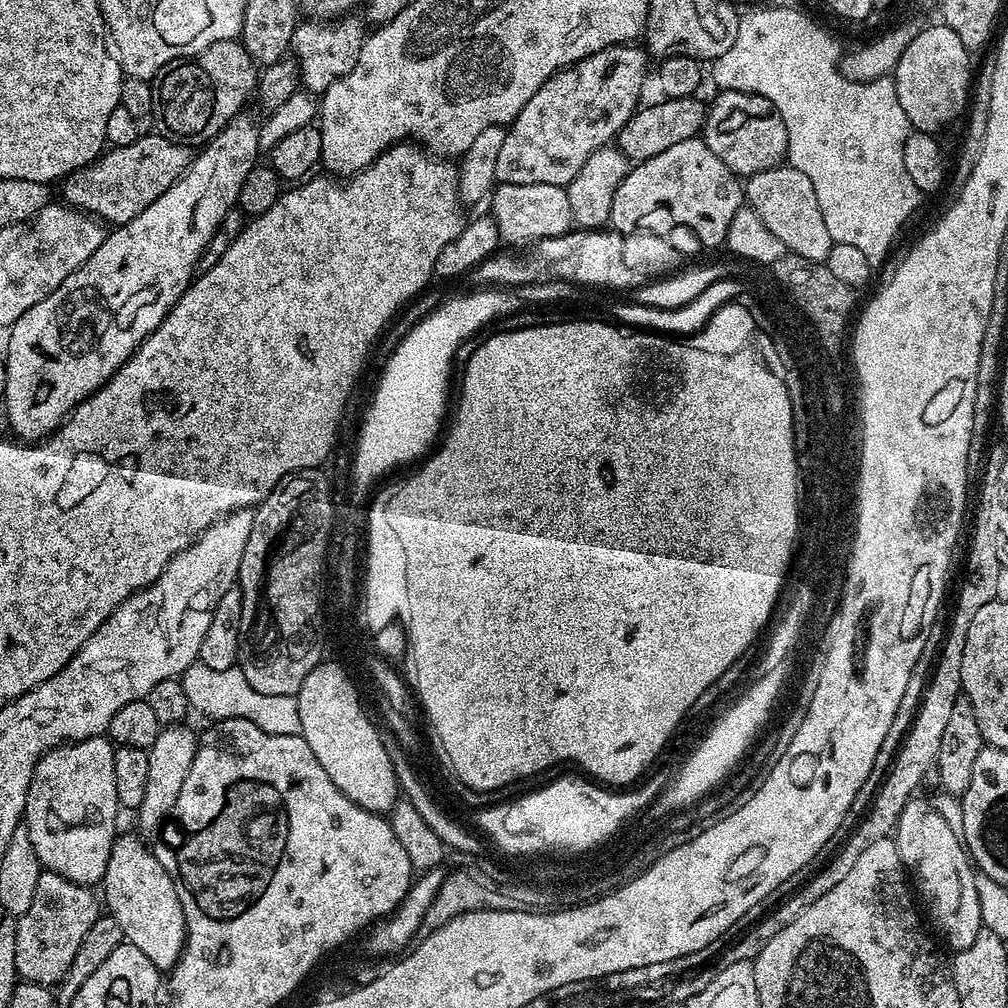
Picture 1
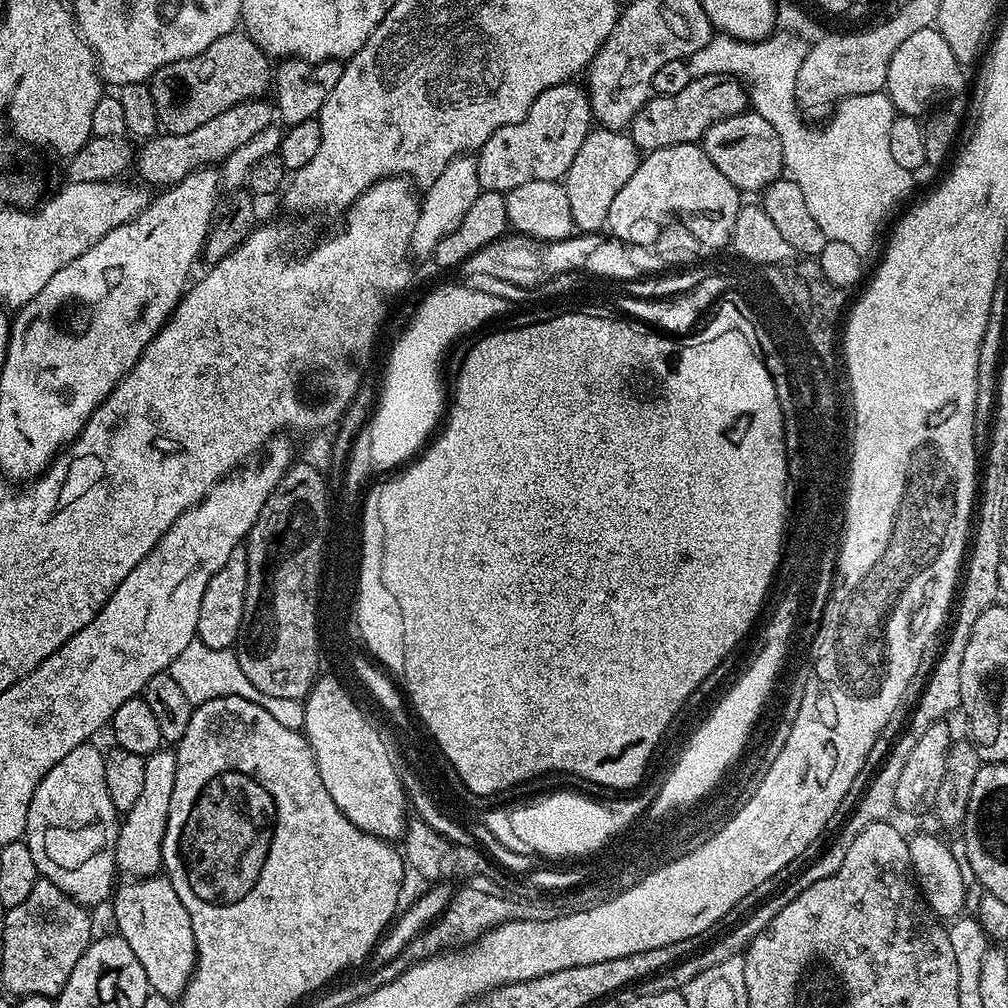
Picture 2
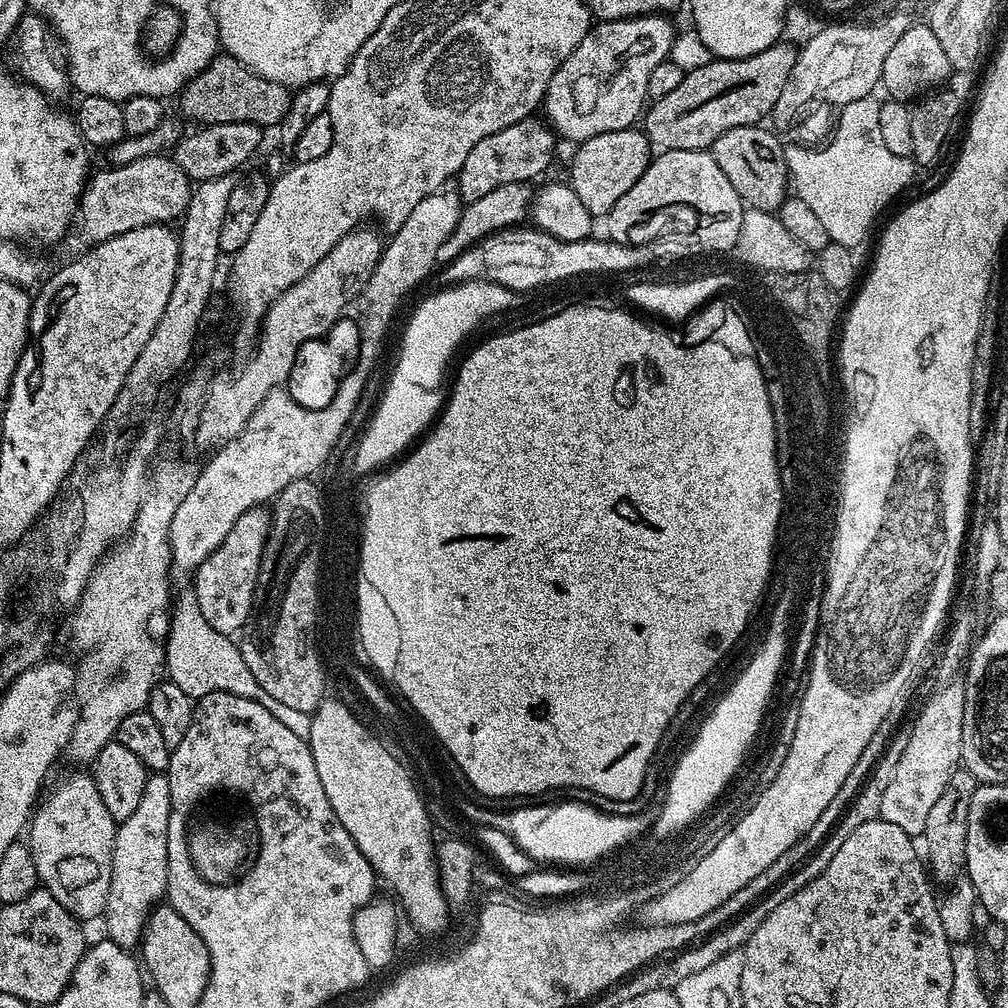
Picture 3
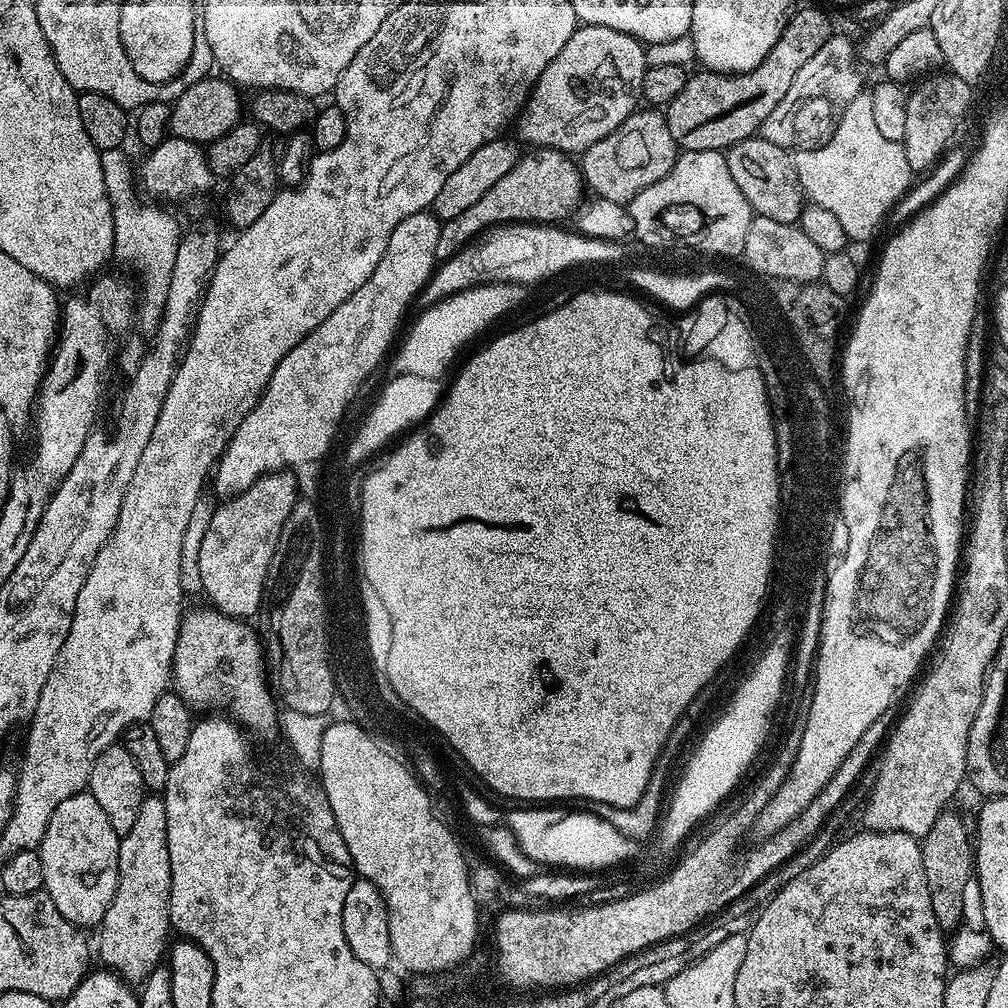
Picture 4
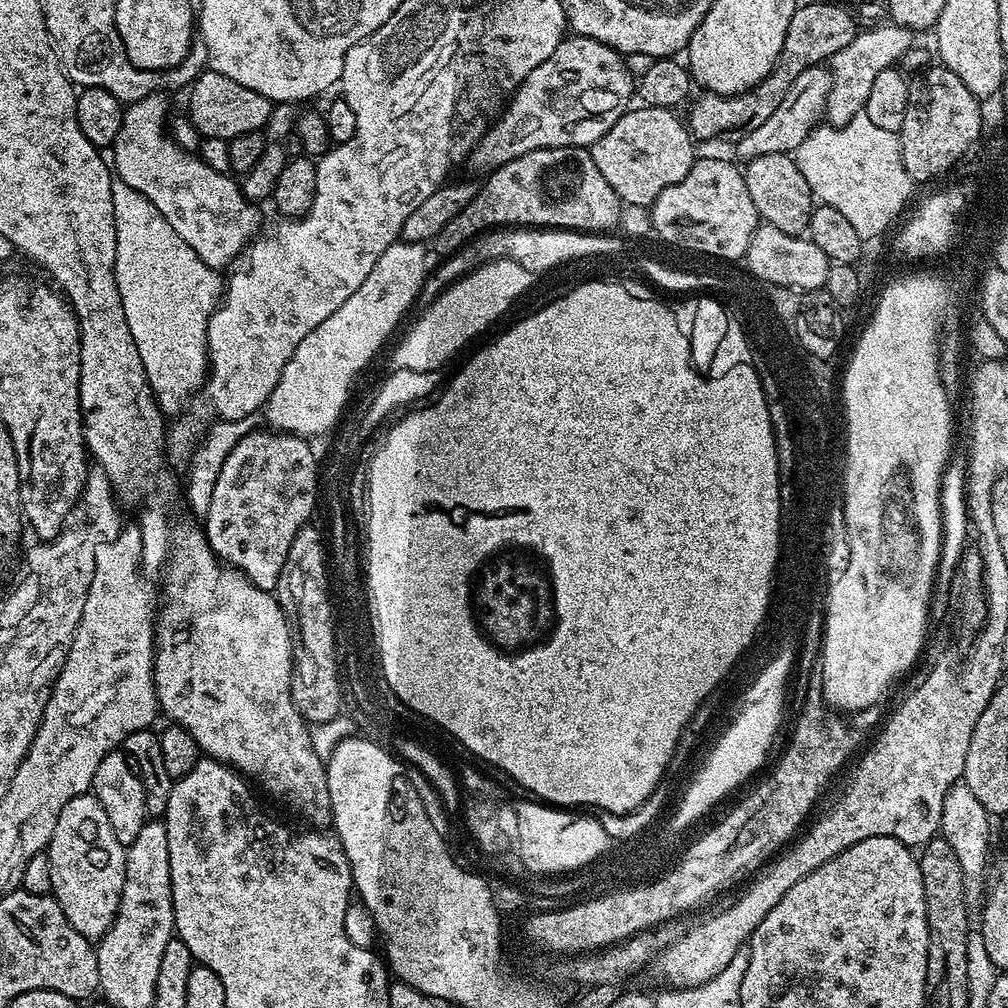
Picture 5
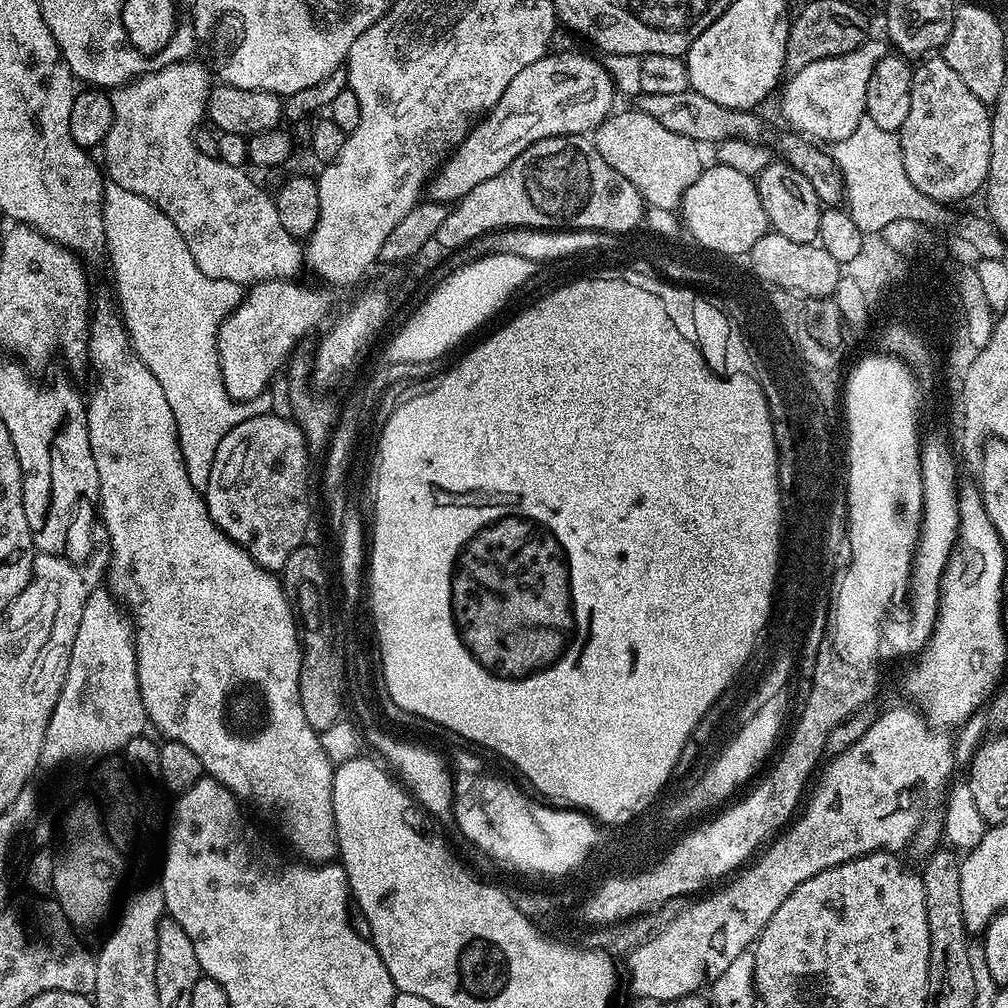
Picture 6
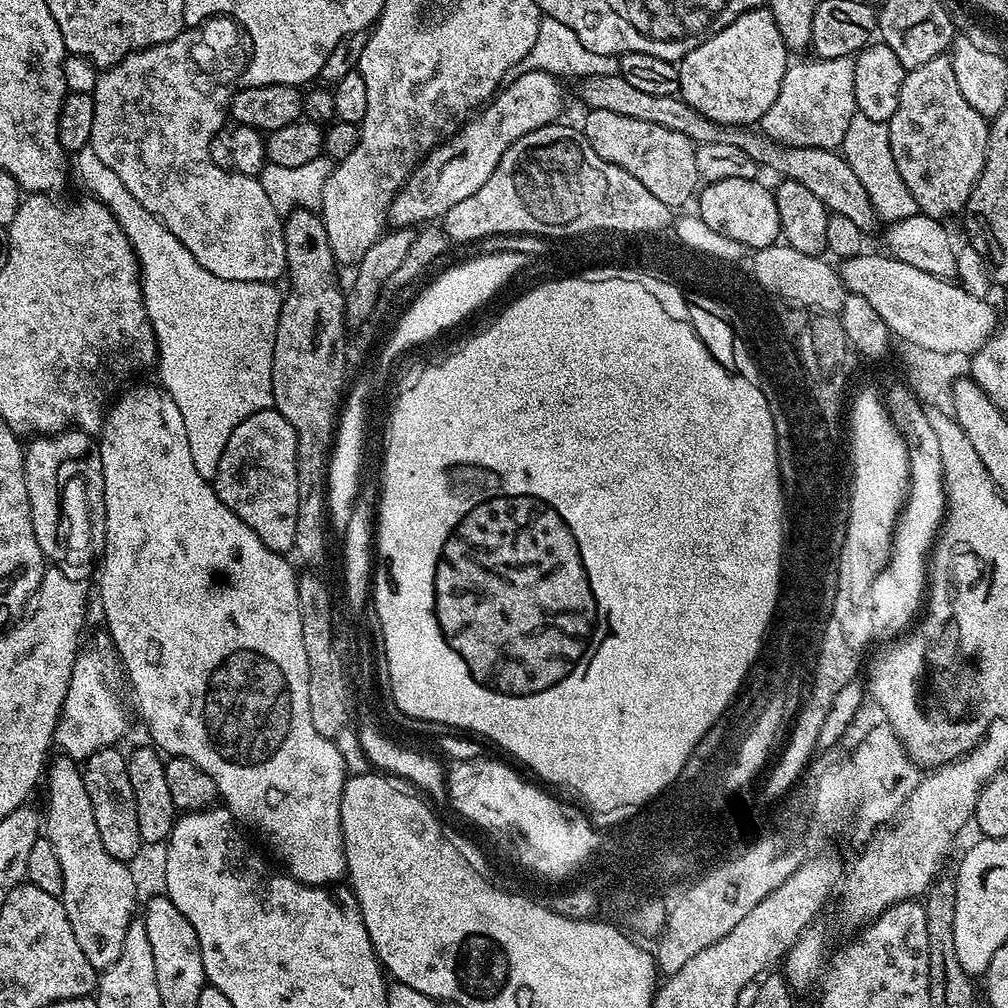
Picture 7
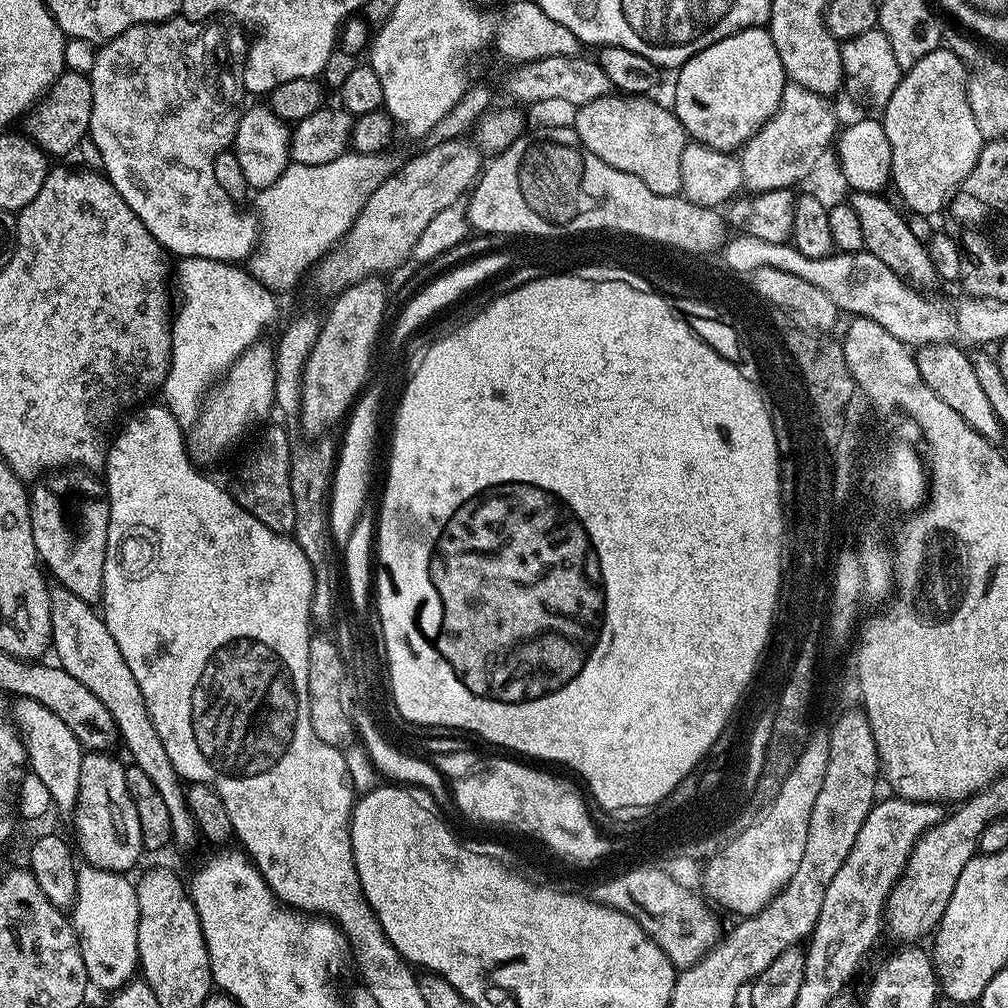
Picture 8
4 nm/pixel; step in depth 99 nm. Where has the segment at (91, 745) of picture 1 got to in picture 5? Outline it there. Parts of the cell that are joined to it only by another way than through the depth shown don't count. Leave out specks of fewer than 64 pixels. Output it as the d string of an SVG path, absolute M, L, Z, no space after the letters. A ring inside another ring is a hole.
M91 794L76 796L58 814L58 826L46 849L50 862L51 895L62 906L62 914L88 940L98 942L110 930L122 898L126 874L125 845L114 838L114 829L102 802Z

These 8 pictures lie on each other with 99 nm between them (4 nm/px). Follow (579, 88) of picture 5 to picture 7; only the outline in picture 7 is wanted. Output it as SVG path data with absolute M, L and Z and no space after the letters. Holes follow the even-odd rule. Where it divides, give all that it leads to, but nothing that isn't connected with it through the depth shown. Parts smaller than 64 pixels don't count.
M521 71L519 75L520 77L518 77L517 80L509 79L506 86L501 87L499 91L497 91L496 95L492 97L487 107L485 107L483 110L477 111L475 115L473 115L471 119L465 123L464 127L461 128L459 132L453 134L453 136L451 136L449 140L445 140L443 144L439 144L439 146L434 149L433 152L429 152L428 155L424 157L422 163L418 165L414 171L412 171L410 178L406 181L406 183L403 184L403 186L401 186L400 193L398 193L398 195L396 195L396 197L392 200L392 205L388 208L387 219L391 221L395 227L406 228L409 226L420 226L424 224L422 223L423 220L430 220L426 222L439 221L446 214L446 210L450 210L450 206L455 206L457 202L462 202L462 198L470 198L470 194L474 194L486 183L486 178L490 178L490 174L494 174L494 166L498 166L498 162L502 162L502 154L506 154L508 147L514 142L518 142L518 138L522 138L530 130L538 130L547 124L555 124L561 119L560 111L562 111L564 108L564 88L560 84L563 83L561 83L557 77L553 76L551 72Z

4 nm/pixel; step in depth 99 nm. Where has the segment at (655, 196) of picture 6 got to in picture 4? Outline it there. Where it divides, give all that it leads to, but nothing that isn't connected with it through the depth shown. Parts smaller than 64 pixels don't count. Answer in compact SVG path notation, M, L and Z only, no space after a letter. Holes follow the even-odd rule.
M660 110L648 111L652 112L631 112L626 122L622 122L613 132L606 134L606 138L584 149L579 161L580 170L585 185L591 191L593 188L597 197L627 205L629 200L646 190L646 186L658 182L658 178L662 178L674 166L678 147L671 137L665 113Z

